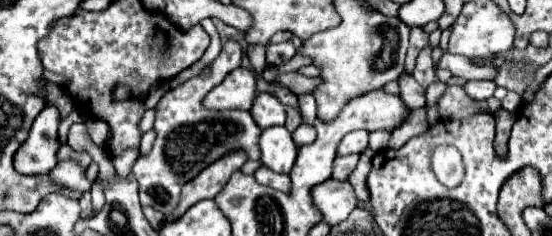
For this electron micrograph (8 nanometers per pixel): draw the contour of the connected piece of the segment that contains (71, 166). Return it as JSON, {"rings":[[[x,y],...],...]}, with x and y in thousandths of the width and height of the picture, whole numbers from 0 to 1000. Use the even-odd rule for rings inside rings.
{"rings":[[[120,678],[120,686],[105,686],[101,712],[87,737],[91,763],[105,788],[116,788],[116,797],[127,797],[127,805],[138,805],[138,814],[159,814],[167,771],[159,771],[152,754],[152,712],[145,712],[138,686],[130,678]]]}

